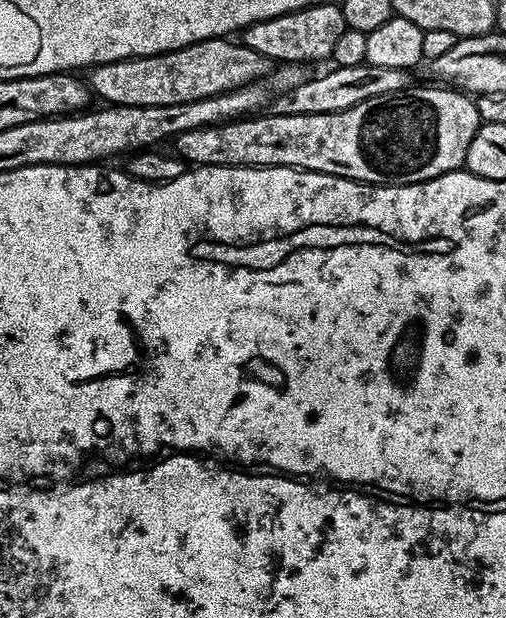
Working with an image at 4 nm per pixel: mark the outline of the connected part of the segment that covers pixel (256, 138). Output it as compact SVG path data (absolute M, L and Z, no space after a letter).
M408 86L401 92L385 94L377 98L369 98L365 102L357 102L357 106L349 106L349 110L341 110L333 114L289 114L277 116L274 114L255 114L250 118L228 120L226 124L210 124L208 128L189 130L185 134L175 137L174 151L180 160L191 166L204 164L205 166L221 166L227 164L230 168L301 168L304 172L324 172L350 180L360 180L363 184L416 184L437 178L441 174L460 171L467 163L469 145L473 142L473 134L477 134L480 126L479 111L474 99L466 91L456 90L451 86L435 86L439 88L414 88Z

